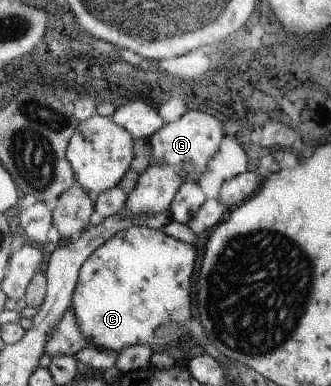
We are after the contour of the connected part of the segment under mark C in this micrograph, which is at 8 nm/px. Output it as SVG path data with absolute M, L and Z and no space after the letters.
M133 226L129 230L123 230L119 232L115 238L109 240L107 244L103 244L97 252L95 252L81 270L81 279L79 280L79 285L77 290L75 290L75 295L73 298L72 307L79 318L79 324L81 324L81 330L83 334L93 342L93 347L105 349L105 350L115 350L115 352L123 352L127 347L135 345L146 345L150 346L151 349L158 349L159 346L167 346L171 342L177 342L181 340L187 330L187 324L191 322L193 318L193 304L196 304L195 296L195 286L193 285L193 276L195 276L195 245L189 242L183 242L183 240L178 240L169 236L164 229L150 228L149 226Z

